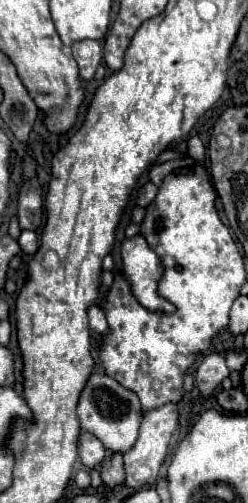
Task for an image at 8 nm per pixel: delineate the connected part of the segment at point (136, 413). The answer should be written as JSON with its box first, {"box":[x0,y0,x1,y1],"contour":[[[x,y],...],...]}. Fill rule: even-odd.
{"box":[78,373,142,455],"contour":[[[92,373],[78,401],[78,419],[82,427],[94,437],[98,437],[108,451],[124,455],[134,447],[138,439],[138,431],[142,423],[140,399],[136,397],[134,391],[122,387],[116,379],[104,373]]]}

